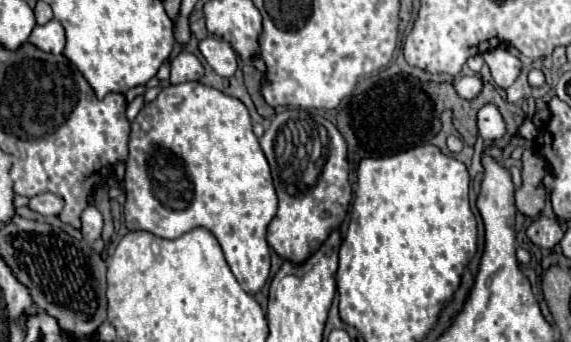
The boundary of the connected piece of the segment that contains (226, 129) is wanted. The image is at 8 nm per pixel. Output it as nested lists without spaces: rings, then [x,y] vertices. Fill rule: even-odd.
[[[184,82],[184,84],[170,84],[168,88],[162,88],[162,92],[158,94],[158,98],[154,102],[150,102],[148,106],[144,106],[136,120],[132,122],[132,134],[130,134],[130,156],[126,162],[126,204],[124,204],[124,224],[130,232],[136,230],[144,230],[150,232],[158,238],[166,238],[166,240],[176,240],[178,236],[194,230],[194,228],[206,228],[210,230],[226,256],[226,262],[232,270],[232,274],[236,276],[236,280],[240,282],[242,290],[248,294],[256,294],[262,290],[262,286],[266,284],[268,276],[270,276],[270,246],[266,242],[266,226],[270,224],[270,220],[274,218],[278,208],[278,198],[276,198],[276,190],[272,184],[272,176],[270,176],[270,166],[266,162],[266,156],[258,144],[258,138],[252,132],[252,124],[250,124],[250,114],[246,110],[246,106],[232,96],[222,94],[216,88],[204,86],[200,82]]]

